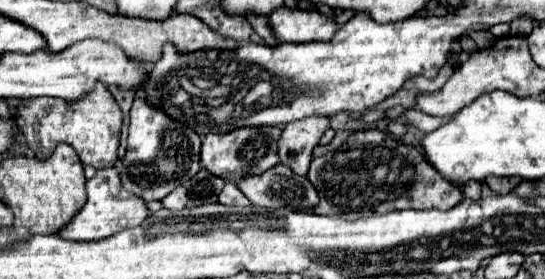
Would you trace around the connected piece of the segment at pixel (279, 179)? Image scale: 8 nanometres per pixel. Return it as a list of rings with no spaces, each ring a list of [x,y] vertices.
[[[277,164],[259,176],[245,176],[237,186],[251,204],[263,208],[287,206],[291,210],[309,210],[319,202],[311,182],[305,176],[295,176],[283,164]]]

